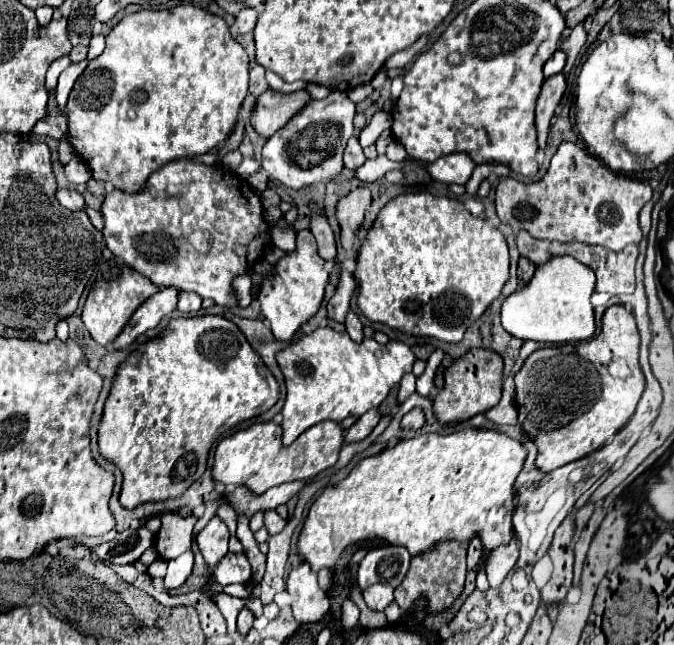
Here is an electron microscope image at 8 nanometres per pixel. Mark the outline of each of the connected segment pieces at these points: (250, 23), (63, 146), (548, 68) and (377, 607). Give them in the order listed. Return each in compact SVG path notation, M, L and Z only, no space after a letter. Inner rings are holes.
M242 9L240 15L236 15L236 23L234 23L236 33L244 35L244 33L254 31L256 19L258 19L258 11L256 11L256 9Z
M61 140L59 142L57 152L59 161L63 165L66 165L66 163L68 163L68 161L70 161L75 155L74 149L68 140Z
M558 49L558 51L550 57L550 61L544 65L544 75L546 75L546 77L556 75L556 73L560 73L560 71L564 69L564 65L566 65L566 53L564 53L562 49Z
M372 585L364 591L364 601L374 611L384 611L394 601L394 589L390 585Z

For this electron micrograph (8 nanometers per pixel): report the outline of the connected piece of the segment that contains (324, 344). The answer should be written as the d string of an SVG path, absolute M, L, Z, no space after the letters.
M322 327L304 335L276 355L276 361L286 379L286 403L282 407L284 445L292 443L300 433L320 421L336 421L354 415L360 417L368 409L378 407L390 389L412 371L414 353L402 341L388 341L386 345L364 337L360 343L352 341L346 333Z

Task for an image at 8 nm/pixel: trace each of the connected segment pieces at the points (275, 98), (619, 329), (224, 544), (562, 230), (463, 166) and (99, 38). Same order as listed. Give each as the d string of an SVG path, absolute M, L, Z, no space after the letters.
M268 89L258 97L258 105L252 115L252 125L260 135L270 137L278 129L282 129L292 119L292 115L300 113L300 109L308 105L308 101L312 101L312 97L306 91L284 95Z
M612 305L602 317L602 331L594 341L542 347L516 373L518 423L536 447L536 467L554 471L600 449L636 411L644 391L638 365L640 335L634 315L624 305Z
M216 515L196 535L198 549L200 549L200 553L206 559L210 569L214 569L214 565L228 553L228 537L230 537L230 533L228 533L226 523Z
M560 143L542 181L522 183L502 179L496 187L496 213L502 223L516 223L536 239L580 241L620 251L630 243L640 243L640 209L652 199L647 180L612 173L600 159L586 153L576 143Z
M452 153L448 157L438 157L434 163L428 163L426 171L436 181L464 185L470 179L474 167L476 165L474 165L474 161L468 155L464 155L464 153Z
M102 34L93 36L89 43L89 52L87 55L88 58L90 60L96 58L98 55L100 55L100 53L102 53L104 48L105 36L103 36Z

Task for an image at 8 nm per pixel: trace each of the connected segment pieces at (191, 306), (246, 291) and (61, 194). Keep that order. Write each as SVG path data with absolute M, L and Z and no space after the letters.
M180 293L178 295L178 309L182 313L194 313L202 309L202 297L196 293Z
M248 275L238 277L238 279L234 281L234 289L236 289L236 297L238 297L240 307L250 305L250 301L252 301L252 295L250 295L250 277L248 277Z
M70 187L70 189L58 189L56 197L58 197L60 205L66 207L66 209L70 209L70 211L84 209L84 195L82 195L76 187Z

